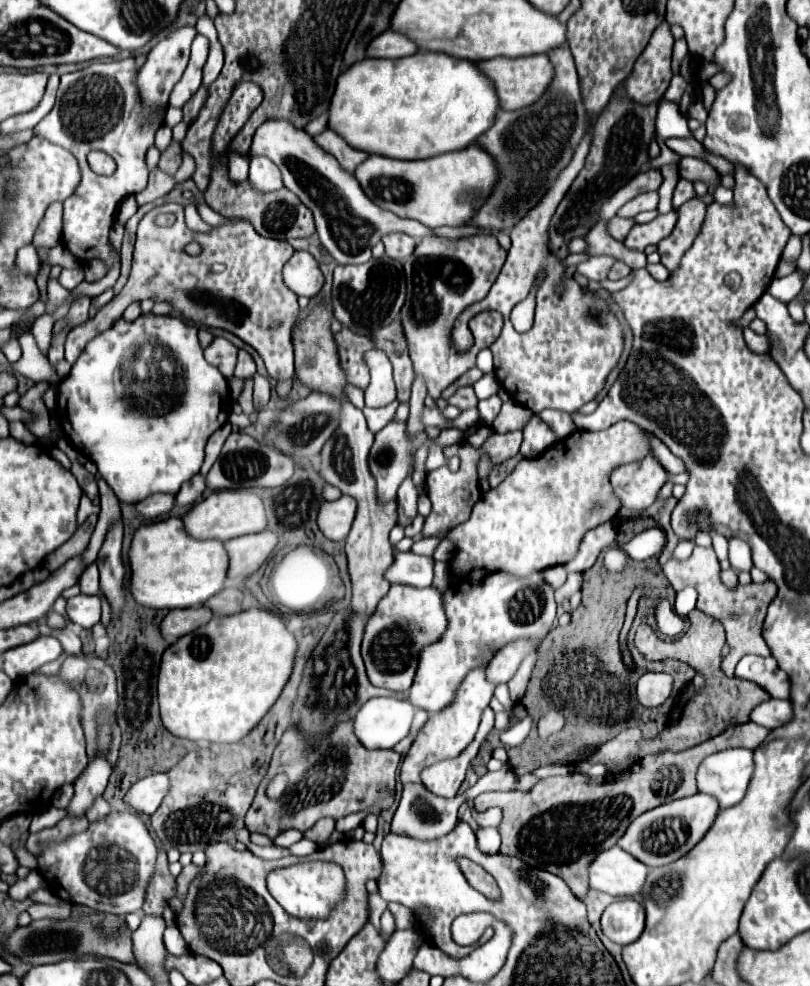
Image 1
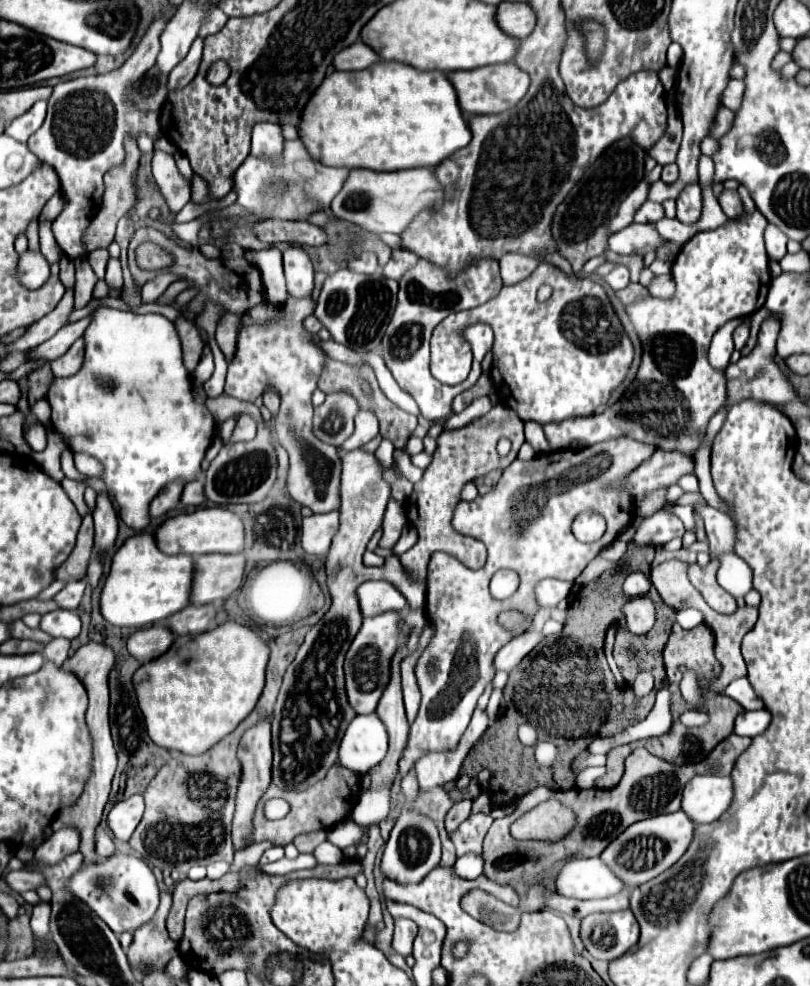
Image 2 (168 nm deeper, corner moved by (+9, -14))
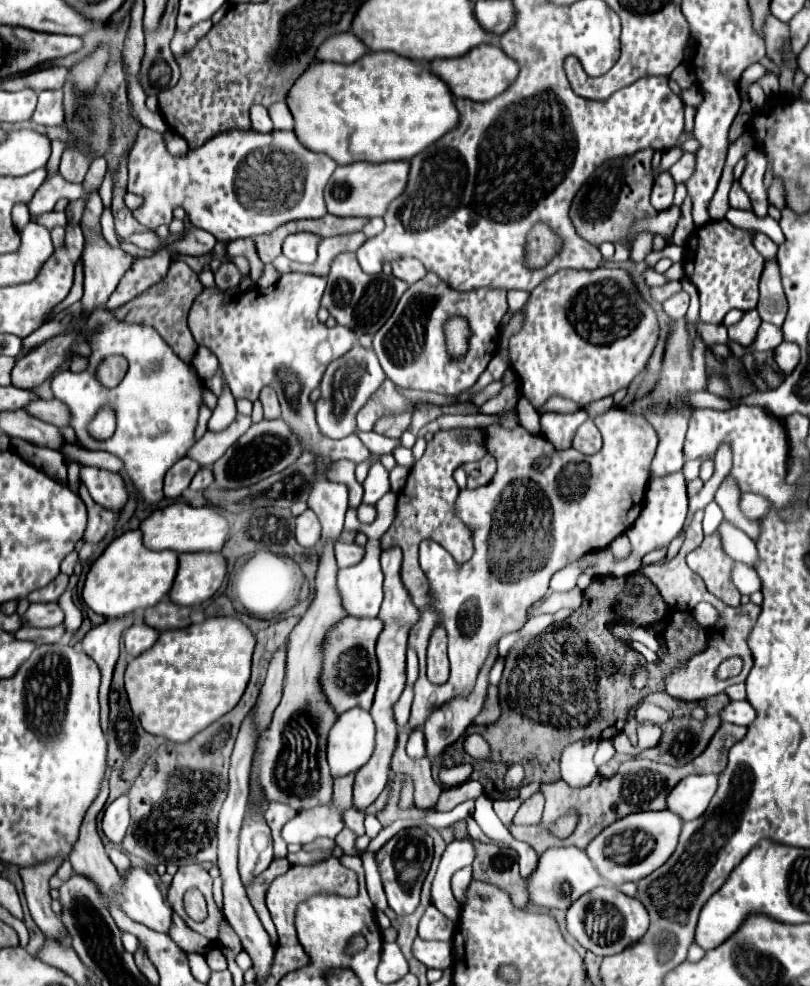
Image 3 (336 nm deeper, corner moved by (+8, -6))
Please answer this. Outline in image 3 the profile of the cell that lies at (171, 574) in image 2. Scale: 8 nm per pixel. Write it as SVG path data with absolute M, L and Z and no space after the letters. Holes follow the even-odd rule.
M126 531L116 537L106 551L94 561L82 591L84 603L98 615L108 619L124 617L134 611L154 607L168 597L178 571L176 551L152 551L144 547L140 531Z

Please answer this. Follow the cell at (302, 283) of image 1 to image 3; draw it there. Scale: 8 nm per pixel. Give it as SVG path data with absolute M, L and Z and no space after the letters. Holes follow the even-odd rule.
M294 233L294 235L286 237L286 241L282 245L282 253L290 261L314 263L316 261L318 241L320 241L320 237L314 235L314 233Z

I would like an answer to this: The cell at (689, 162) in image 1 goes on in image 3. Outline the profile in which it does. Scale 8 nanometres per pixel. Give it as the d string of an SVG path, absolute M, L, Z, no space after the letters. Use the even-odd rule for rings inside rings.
M684 153L682 159L678 159L672 167L670 167L670 175L674 179L674 183L684 183L684 179L688 179L694 171L694 155L692 153Z

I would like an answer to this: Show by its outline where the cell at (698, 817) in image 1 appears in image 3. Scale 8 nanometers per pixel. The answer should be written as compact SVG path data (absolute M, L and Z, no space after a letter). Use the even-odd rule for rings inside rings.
M668 809L638 811L608 825L596 839L592 839L592 843L586 847L586 853L596 865L598 873L608 883L622 885L626 881L640 881L668 861L668 857L674 853L678 845L680 829L682 829L680 815Z

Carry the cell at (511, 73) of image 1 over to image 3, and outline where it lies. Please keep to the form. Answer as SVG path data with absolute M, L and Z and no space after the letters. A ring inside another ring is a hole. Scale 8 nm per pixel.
M494 43L476 47L476 51L468 51L468 55L462 55L460 59L436 59L434 63L430 63L430 69L448 83L454 97L472 101L490 101L496 95L502 95L502 91L506 91L520 73L520 65Z

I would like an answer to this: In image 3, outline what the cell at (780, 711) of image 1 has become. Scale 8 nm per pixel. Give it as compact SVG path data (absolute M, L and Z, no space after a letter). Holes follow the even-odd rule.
M732 701L722 713L722 721L734 723L734 725L750 725L756 719L756 711L748 701Z

